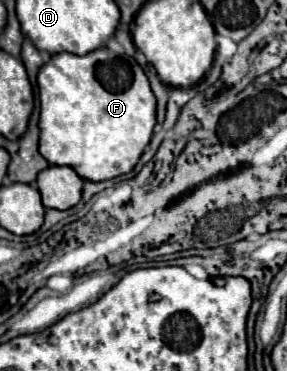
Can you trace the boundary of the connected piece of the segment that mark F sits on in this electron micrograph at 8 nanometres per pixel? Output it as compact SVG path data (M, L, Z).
M106 46L88 52L86 56L60 52L46 62L38 72L40 94L40 154L48 164L70 166L80 178L100 182L130 172L144 148L148 146L156 122L156 96L142 66L128 58L116 56Z

